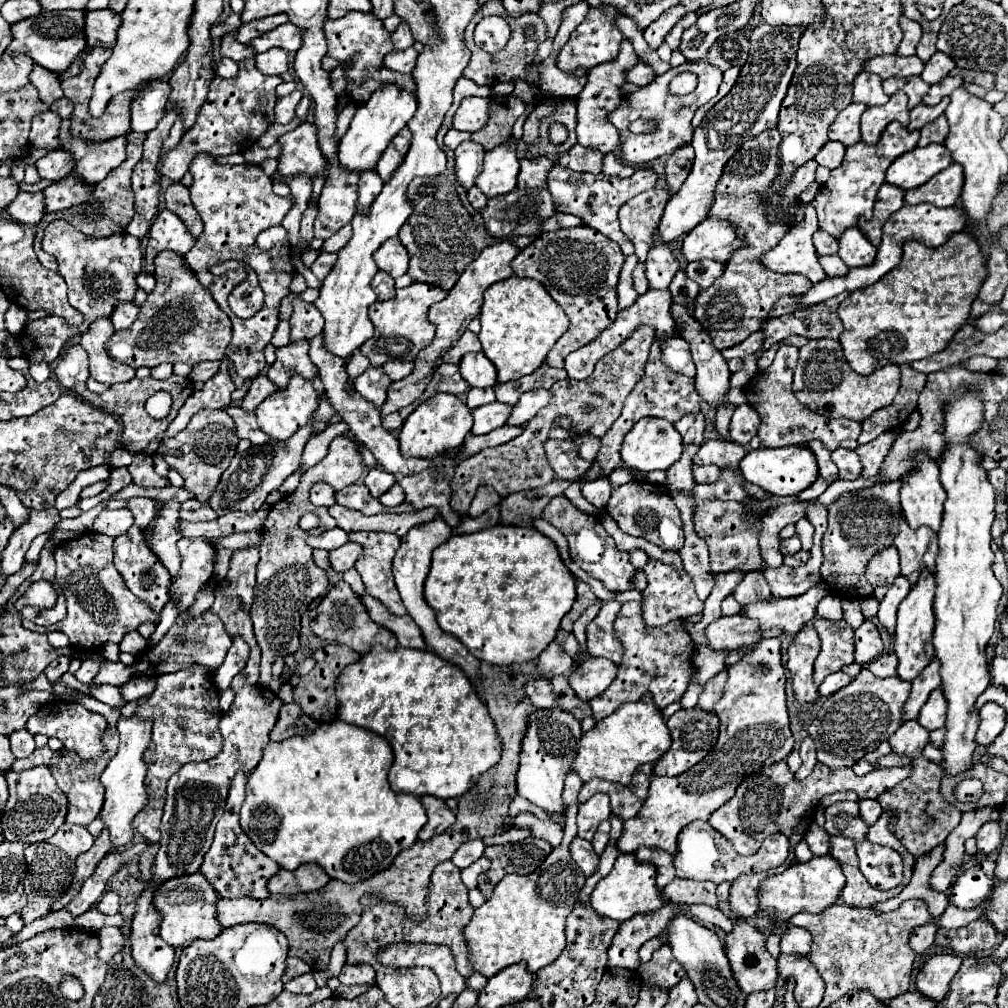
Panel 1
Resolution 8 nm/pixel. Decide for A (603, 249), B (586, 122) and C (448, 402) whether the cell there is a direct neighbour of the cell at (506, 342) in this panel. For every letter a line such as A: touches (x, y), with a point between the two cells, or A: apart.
A: touches (554, 301)
B: apart
C: apart

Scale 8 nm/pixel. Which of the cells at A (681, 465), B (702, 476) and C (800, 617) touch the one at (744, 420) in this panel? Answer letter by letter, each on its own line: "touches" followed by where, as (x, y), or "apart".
A: apart
B: apart
C: apart

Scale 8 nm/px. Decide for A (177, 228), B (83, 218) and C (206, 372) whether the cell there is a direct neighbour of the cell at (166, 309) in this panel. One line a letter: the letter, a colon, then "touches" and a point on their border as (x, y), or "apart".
A: touches (163, 251)
B: apart
C: touches (207, 360)

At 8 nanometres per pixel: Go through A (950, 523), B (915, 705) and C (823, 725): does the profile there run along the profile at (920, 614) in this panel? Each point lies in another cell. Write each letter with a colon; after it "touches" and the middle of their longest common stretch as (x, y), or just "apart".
A: touches (934, 615)
B: touches (922, 670)
C: touches (903, 680)

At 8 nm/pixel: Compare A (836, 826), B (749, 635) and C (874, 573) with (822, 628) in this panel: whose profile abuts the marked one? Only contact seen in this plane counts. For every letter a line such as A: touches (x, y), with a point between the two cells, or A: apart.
A: apart
B: apart
C: apart

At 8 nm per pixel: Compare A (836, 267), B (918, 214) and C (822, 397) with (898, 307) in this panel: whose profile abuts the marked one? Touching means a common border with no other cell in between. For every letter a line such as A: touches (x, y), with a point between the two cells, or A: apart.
A: apart
B: touches (901, 257)
C: touches (856, 371)

